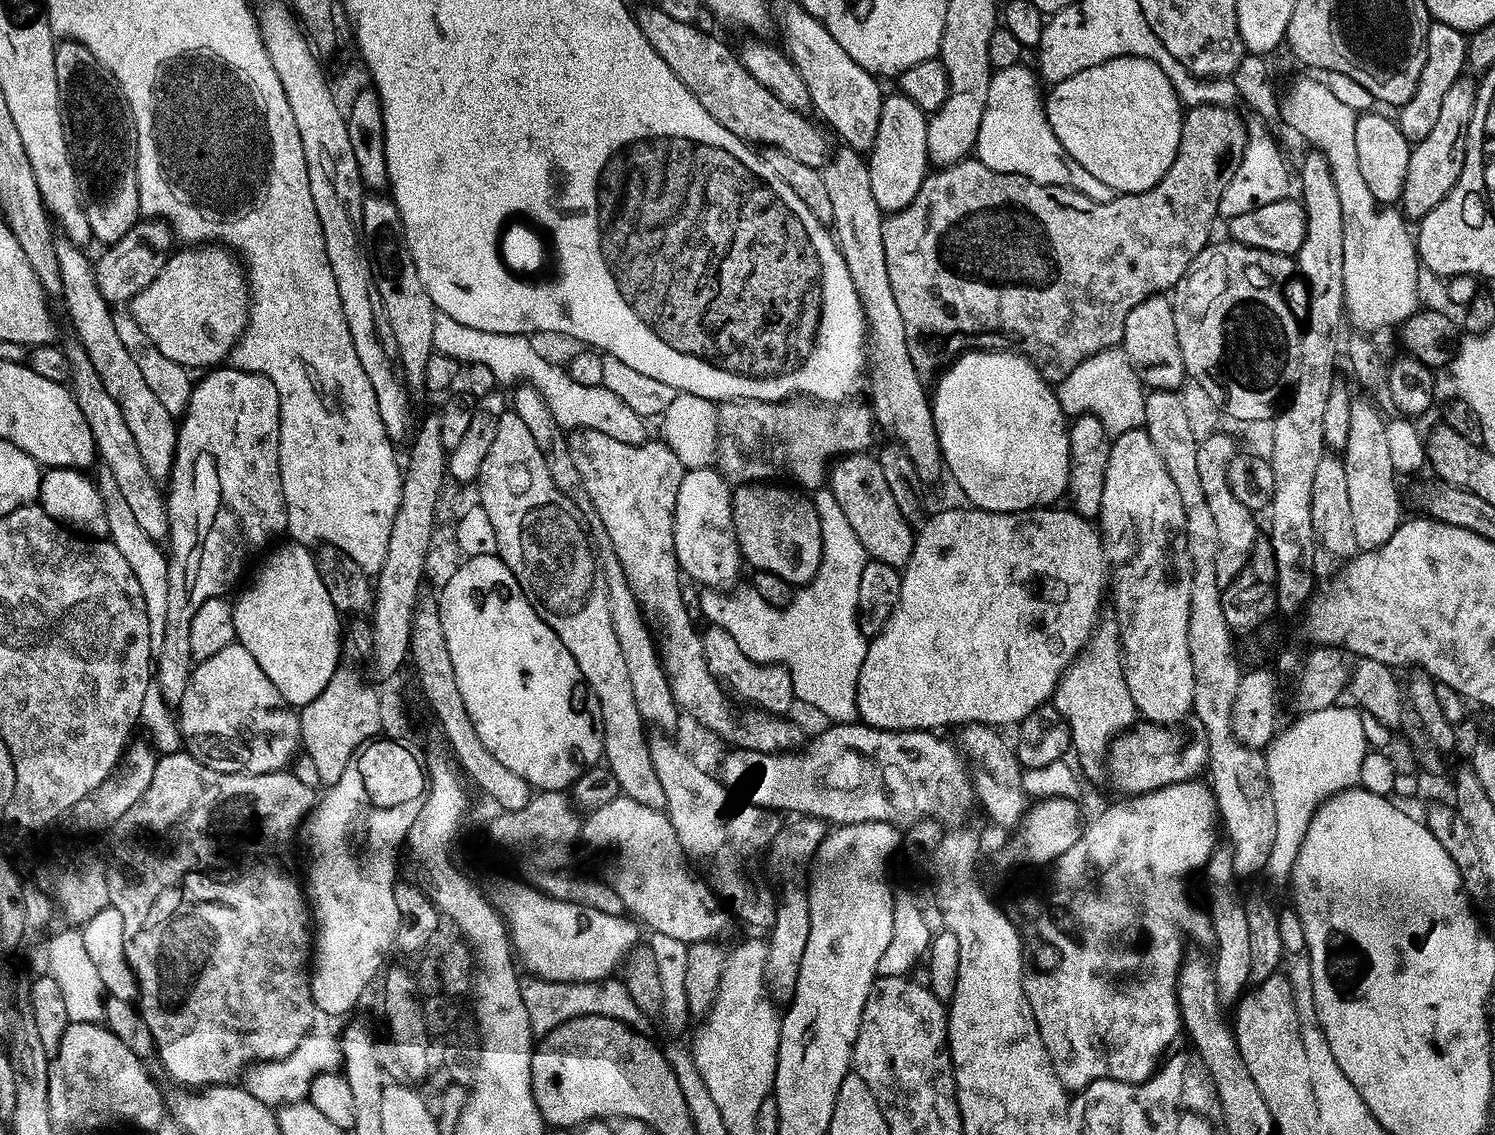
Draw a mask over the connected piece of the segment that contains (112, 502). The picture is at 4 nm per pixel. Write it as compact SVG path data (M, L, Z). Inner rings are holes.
M101 465L94 475L94 482L99 490L99 494L104 500L106 510L107 526L109 537L116 546L119 553L126 558L130 568L134 570L134 576L142 587L142 596L146 601L147 617L150 621L150 646L154 654L158 654L162 648L162 641L165 638L167 597L169 592L168 560L160 552L161 548L155 541L151 540L144 530L135 521L134 514L131 513L130 506L127 505L126 498L123 497L122 490L115 481L114 473L109 467Z

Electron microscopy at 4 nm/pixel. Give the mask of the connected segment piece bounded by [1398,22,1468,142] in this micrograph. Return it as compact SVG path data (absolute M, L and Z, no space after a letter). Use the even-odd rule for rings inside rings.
M1429 23L1426 46L1428 47L1426 66L1422 66L1422 78L1418 78L1414 98L1410 98L1410 102L1399 105L1398 108L1400 129L1410 142L1421 140L1426 138L1426 134L1430 134L1430 129L1435 126L1438 119L1442 98L1446 98L1446 90L1450 90L1450 86L1454 86L1454 82L1465 75L1468 63L1468 36L1454 30L1454 26Z

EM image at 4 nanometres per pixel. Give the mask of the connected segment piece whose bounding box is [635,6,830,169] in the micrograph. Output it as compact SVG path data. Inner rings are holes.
M655 6L637 11L635 17L646 42L650 42L658 58L662 58L662 62L674 70L682 86L686 86L686 90L690 90L690 94L694 94L694 98L706 106L706 114L710 114L710 118L726 126L730 134L749 145L777 148L805 166L823 169L830 155L828 140L824 137L825 129L815 119L808 120L812 118L778 102L778 98L774 98L766 86L759 84L747 72L733 49L731 52L722 41L699 32L695 23L678 22L678 18L670 18L670 14Z

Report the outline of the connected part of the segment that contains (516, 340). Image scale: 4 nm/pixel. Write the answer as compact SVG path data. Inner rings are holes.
M437 312L434 318L433 349L437 353L463 362L465 365L474 363L485 364L494 374L497 385L519 385L521 382L532 384L541 392L542 398L550 408L550 413L565 430L574 428L589 428L598 430L617 442L630 442L643 444L646 439L644 433L645 417L634 414L618 394L606 390L602 386L582 386L574 382L570 374L559 364L546 362L535 351L527 335L515 336L514 334L494 334L474 330L470 326L462 326L462 322L454 322L450 314Z

